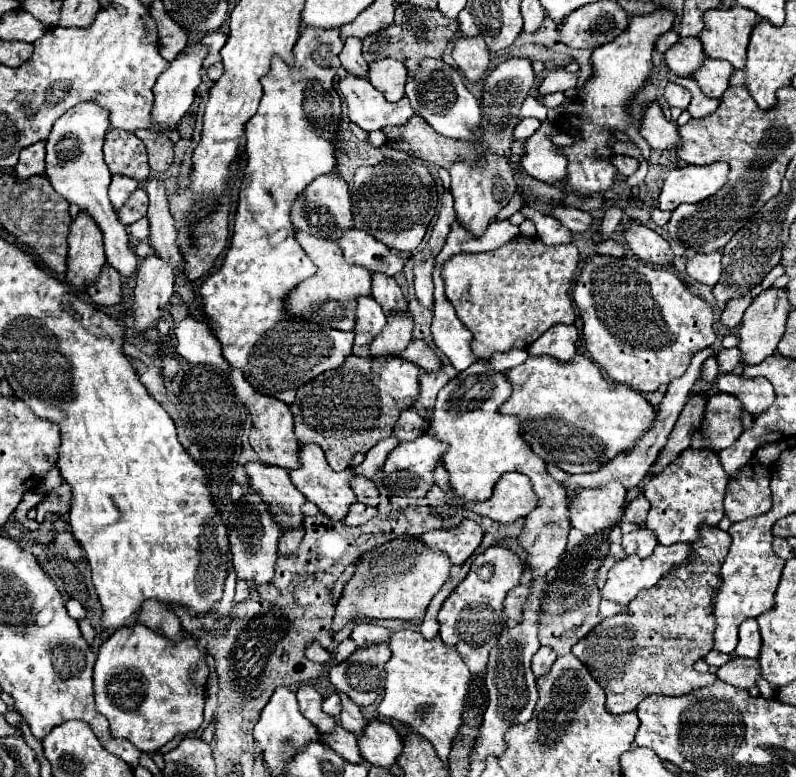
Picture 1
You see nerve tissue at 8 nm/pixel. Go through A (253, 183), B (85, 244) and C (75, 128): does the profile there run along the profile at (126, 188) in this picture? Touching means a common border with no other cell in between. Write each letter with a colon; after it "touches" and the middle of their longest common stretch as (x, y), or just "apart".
A: apart
B: apart
C: touches (108, 194)

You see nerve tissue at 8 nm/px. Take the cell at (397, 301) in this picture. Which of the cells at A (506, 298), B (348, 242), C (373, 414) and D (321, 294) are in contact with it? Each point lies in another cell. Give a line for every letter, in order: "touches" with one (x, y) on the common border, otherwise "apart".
A: apart
B: touches (383, 273)
C: apart
D: touches (371, 283)

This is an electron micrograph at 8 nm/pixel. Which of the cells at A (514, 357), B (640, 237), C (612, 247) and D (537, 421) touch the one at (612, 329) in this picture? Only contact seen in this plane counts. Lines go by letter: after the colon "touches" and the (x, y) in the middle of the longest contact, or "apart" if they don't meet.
A: apart
B: touches (649, 263)
C: touches (612, 255)
D: touches (610, 378)

